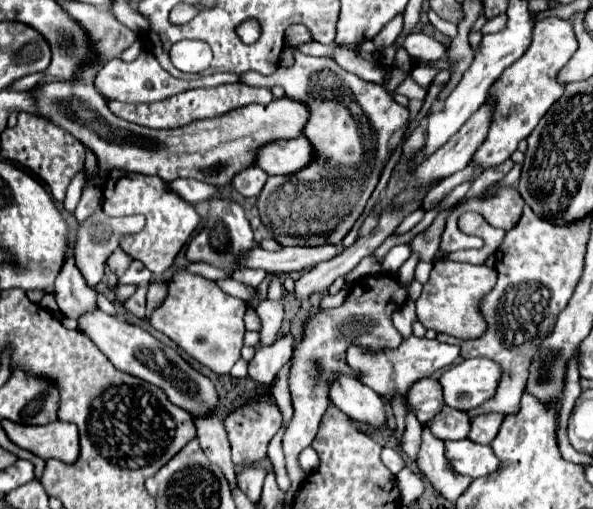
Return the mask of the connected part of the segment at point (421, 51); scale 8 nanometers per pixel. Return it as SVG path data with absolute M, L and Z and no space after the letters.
M420 31L411 33L403 46L415 59L435 61L442 59L446 53L446 48L441 43Z

